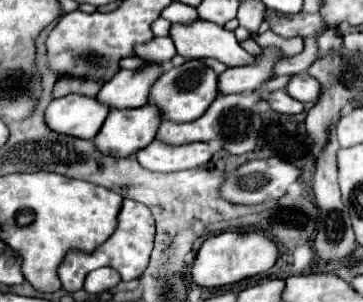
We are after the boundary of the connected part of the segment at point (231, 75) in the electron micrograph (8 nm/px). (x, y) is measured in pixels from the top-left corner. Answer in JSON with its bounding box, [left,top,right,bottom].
[219,47,283,93]

